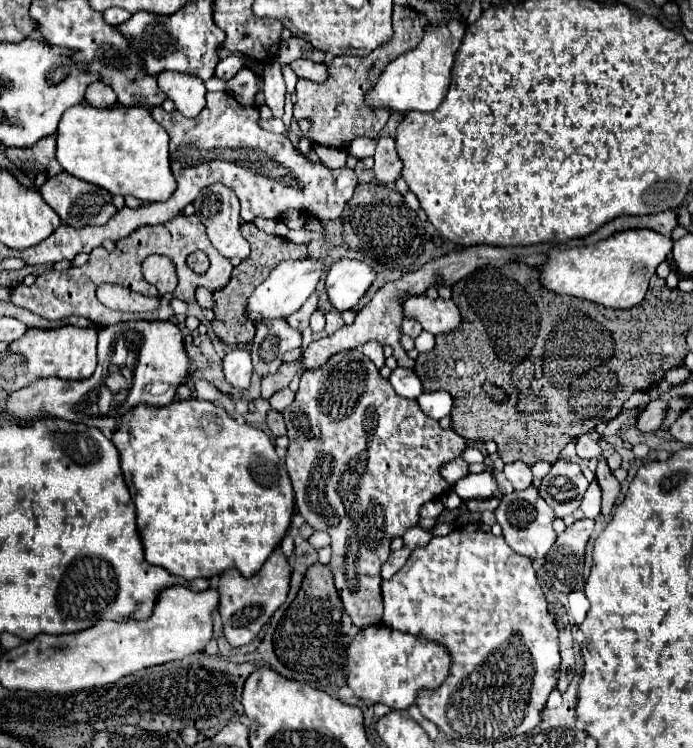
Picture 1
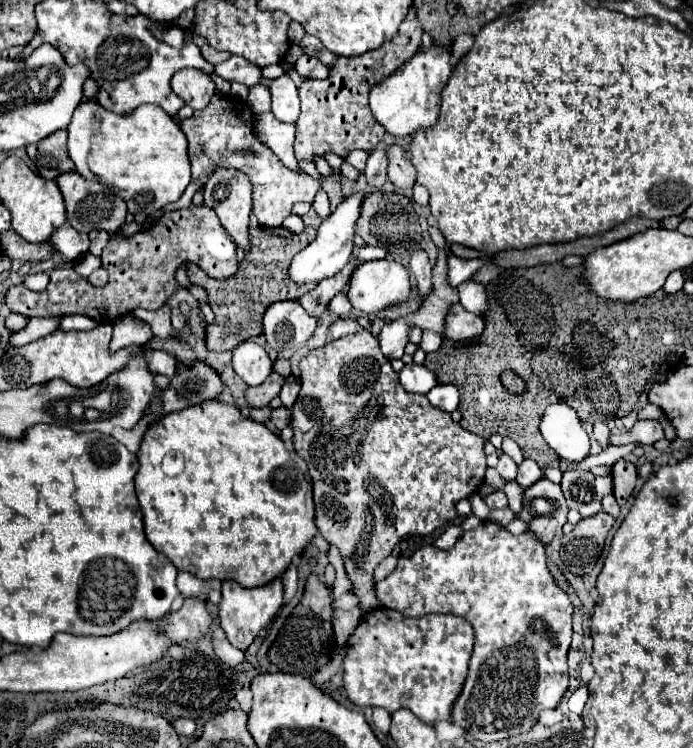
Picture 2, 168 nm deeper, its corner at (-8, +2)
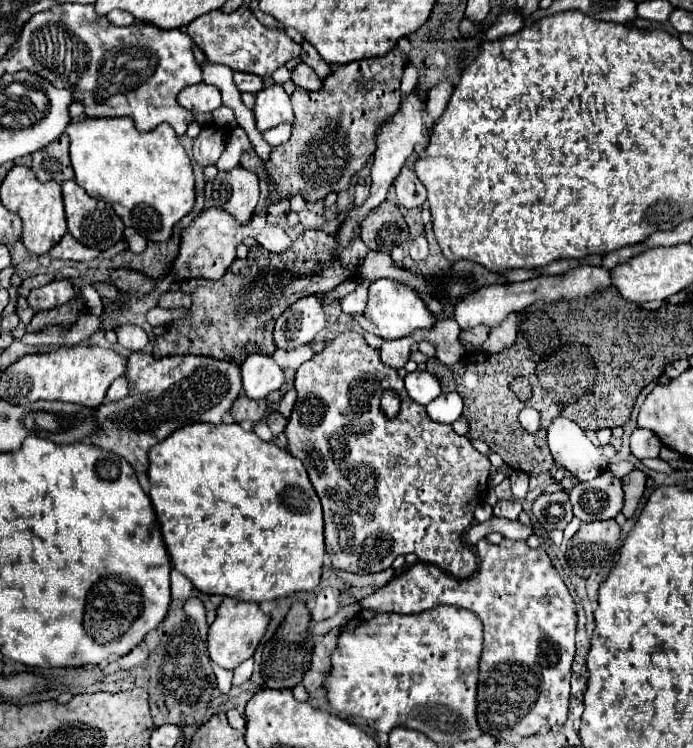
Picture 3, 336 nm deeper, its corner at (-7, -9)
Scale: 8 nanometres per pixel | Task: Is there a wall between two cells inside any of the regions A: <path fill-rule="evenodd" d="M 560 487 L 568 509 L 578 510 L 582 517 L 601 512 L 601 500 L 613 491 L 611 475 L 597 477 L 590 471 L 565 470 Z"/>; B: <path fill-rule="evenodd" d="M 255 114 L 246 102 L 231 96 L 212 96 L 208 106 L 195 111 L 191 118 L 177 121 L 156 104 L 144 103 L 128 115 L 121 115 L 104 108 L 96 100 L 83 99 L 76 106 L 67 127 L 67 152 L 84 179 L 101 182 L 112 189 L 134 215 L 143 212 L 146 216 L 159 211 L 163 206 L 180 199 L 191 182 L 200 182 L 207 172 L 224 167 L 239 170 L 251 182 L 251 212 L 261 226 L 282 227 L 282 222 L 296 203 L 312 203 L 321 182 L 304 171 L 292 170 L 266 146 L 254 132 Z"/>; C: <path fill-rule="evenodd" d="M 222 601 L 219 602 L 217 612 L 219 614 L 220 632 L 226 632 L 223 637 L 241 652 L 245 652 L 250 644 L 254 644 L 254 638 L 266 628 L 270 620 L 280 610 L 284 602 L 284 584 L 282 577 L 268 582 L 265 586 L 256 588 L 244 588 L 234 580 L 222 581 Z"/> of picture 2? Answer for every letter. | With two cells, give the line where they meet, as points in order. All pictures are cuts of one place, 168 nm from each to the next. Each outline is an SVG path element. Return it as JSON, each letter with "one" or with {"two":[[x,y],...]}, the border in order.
{"A":"one","B":{"two":[[179,121],[179,127],[186,138],[186,152],[190,165],[190,179],[192,181]]},"C":"one"}

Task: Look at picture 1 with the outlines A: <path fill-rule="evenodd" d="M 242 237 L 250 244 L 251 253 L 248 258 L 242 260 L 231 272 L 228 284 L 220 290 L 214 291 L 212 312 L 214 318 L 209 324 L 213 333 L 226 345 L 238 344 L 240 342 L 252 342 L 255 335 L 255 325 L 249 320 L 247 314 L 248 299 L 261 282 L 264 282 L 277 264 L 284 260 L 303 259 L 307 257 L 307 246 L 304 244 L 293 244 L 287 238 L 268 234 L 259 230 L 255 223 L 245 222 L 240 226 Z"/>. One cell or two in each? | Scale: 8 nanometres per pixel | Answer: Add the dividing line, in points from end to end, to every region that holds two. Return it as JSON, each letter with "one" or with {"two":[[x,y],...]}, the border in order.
{"A":"one"}

